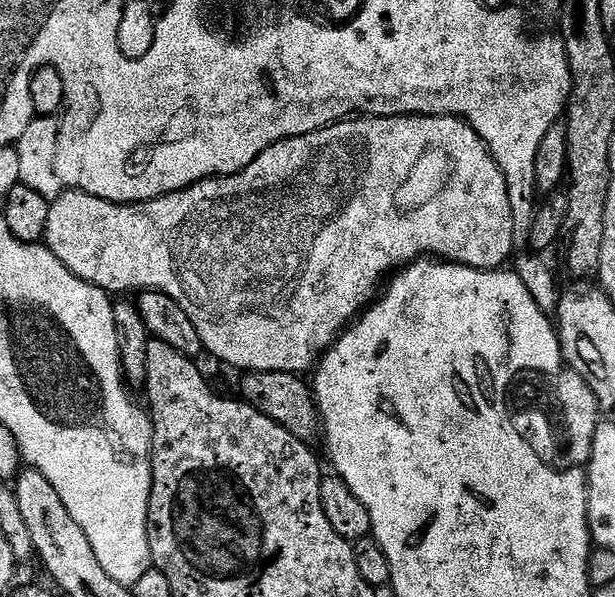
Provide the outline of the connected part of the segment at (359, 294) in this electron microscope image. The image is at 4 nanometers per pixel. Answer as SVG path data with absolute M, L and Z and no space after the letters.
M378 115L343 119L340 123L333 123L315 133L291 137L271 145L238 175L204 179L201 183L192 183L185 191L176 191L152 199L149 203L122 205L82 191L65 191L49 203L47 229L43 240L44 246L48 247L51 253L55 253L55 257L59 257L59 261L63 261L63 265L67 265L71 273L75 273L75 277L91 285L102 287L110 293L158 291L171 297L171 301L175 301L175 305L179 305L179 309L183 309L183 313L191 317L191 325L199 329L202 348L206 352L210 351L219 362L226 363L229 367L238 367L241 373L308 372L315 361L320 360L336 343L337 336L378 298L387 276L394 269L404 268L422 257L436 257L480 271L495 271L508 264L505 262L508 261L509 254L510 259L514 254L513 242L515 236L507 181L479 133L475 133L469 123L454 119L452 115Z

